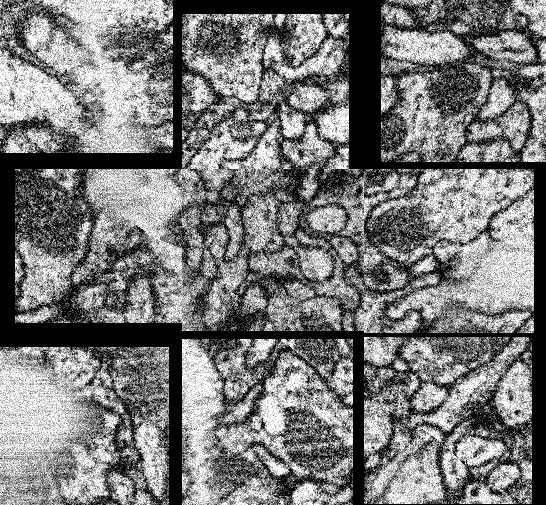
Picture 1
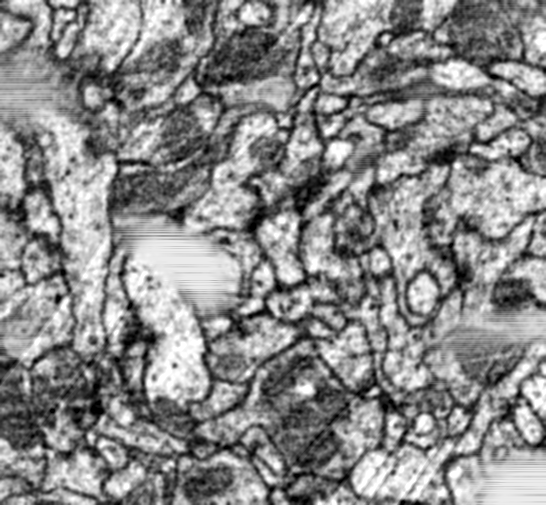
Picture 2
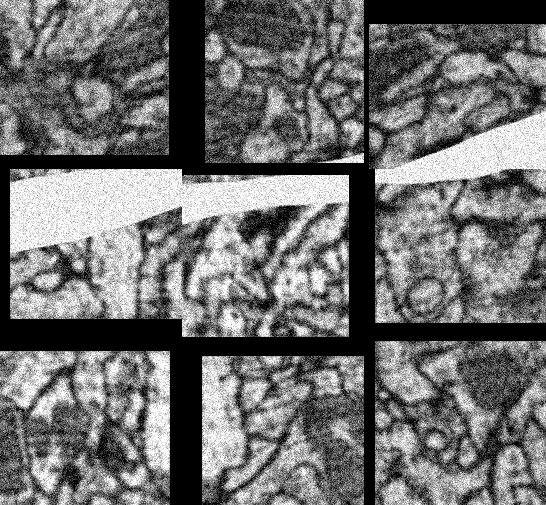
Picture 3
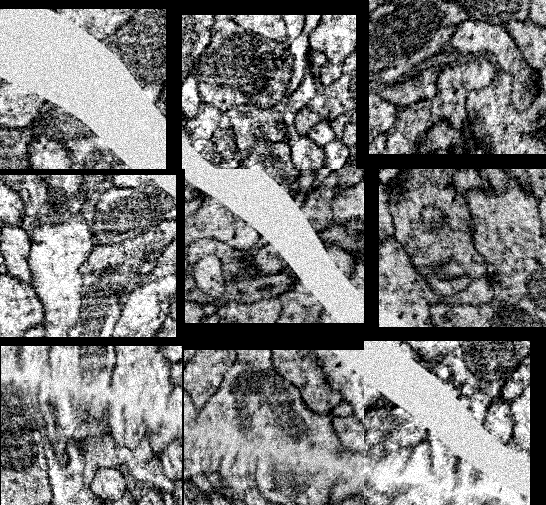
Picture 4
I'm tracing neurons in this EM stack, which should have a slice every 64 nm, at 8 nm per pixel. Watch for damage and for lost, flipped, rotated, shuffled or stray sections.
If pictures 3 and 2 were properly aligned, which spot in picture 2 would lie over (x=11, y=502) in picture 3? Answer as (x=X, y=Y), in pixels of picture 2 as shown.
(x=19, y=449)

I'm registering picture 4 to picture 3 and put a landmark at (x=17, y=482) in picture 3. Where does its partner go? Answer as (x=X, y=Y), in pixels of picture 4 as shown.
(x=34, y=465)

